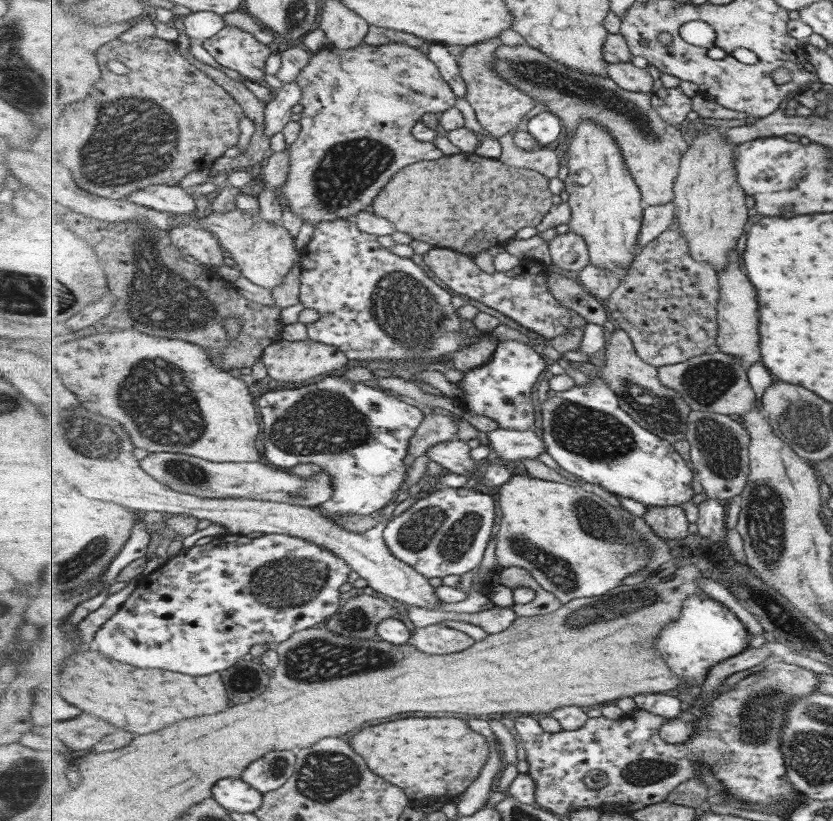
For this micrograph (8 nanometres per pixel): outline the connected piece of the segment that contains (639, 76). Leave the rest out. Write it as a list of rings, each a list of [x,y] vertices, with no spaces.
[[[631,62],[609,64],[607,73],[621,88],[629,92],[651,93],[653,76],[645,68],[638,68]]]

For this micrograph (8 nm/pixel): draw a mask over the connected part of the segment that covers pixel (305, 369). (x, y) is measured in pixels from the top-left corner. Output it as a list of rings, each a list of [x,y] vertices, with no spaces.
[[[307,339],[303,342],[280,340],[271,344],[265,350],[262,360],[267,368],[267,374],[273,379],[273,382],[303,382],[303,380],[309,380],[309,378],[321,376],[321,374],[339,373],[341,368],[345,368],[349,364],[349,359],[339,348]]]

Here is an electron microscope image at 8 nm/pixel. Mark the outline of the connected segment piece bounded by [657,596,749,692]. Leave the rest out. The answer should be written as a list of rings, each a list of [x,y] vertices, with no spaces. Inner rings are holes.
[[[689,596],[683,602],[681,618],[663,628],[657,638],[661,638],[657,640],[657,651],[661,650],[661,657],[693,692],[704,685],[711,668],[749,649],[749,631],[741,620],[723,603],[713,598],[705,600],[703,596]]]

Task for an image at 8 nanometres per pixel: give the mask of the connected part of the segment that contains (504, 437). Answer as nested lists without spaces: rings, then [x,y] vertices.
[[[498,427],[488,432],[486,436],[499,461],[510,464],[521,462],[521,458],[537,459],[541,452],[547,452],[547,442],[539,438],[532,428],[521,432],[521,430]]]

